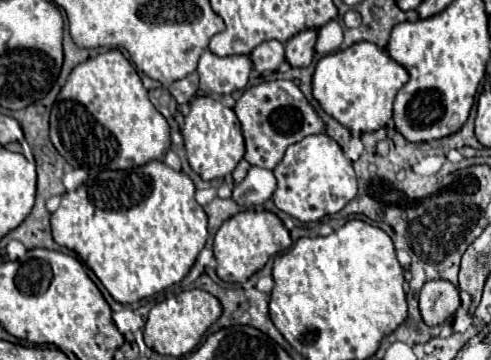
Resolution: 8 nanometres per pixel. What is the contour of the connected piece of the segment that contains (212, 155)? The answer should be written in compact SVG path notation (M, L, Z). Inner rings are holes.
M197 96L191 102L191 112L185 116L181 132L185 138L187 160L203 180L215 180L231 174L245 154L245 142L235 112L215 98Z

